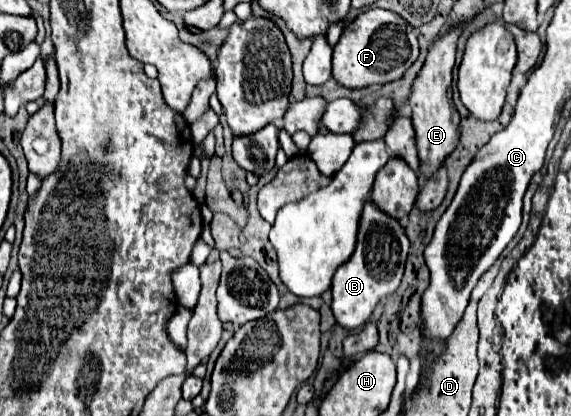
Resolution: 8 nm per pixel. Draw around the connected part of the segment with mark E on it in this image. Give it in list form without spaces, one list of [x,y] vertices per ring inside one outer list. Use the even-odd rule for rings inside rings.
[[[460,28],[454,30],[454,34],[446,34],[446,38],[438,36],[432,42],[428,58],[416,76],[416,80],[412,84],[412,94],[408,98],[408,102],[412,106],[412,126],[416,132],[420,172],[424,174],[426,180],[438,172],[438,168],[444,164],[444,160],[458,146],[460,114],[458,114],[454,100],[452,100],[452,68],[454,68],[458,36],[460,36]]]

